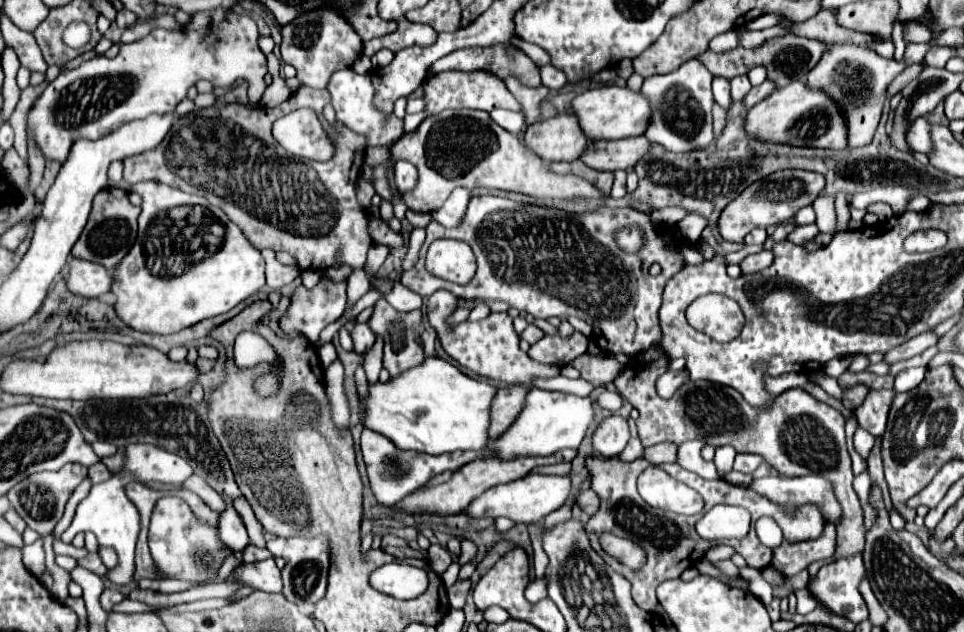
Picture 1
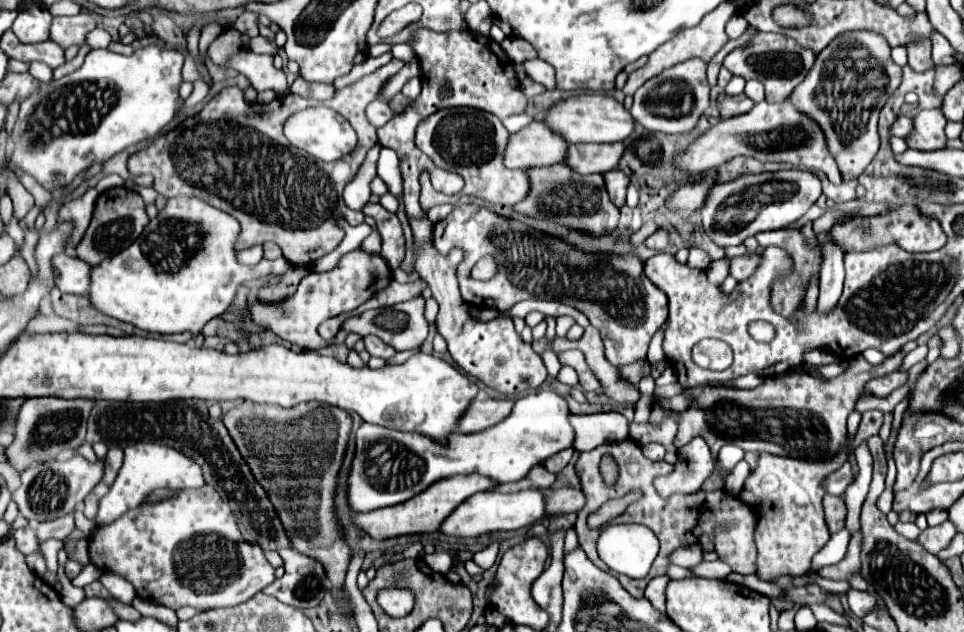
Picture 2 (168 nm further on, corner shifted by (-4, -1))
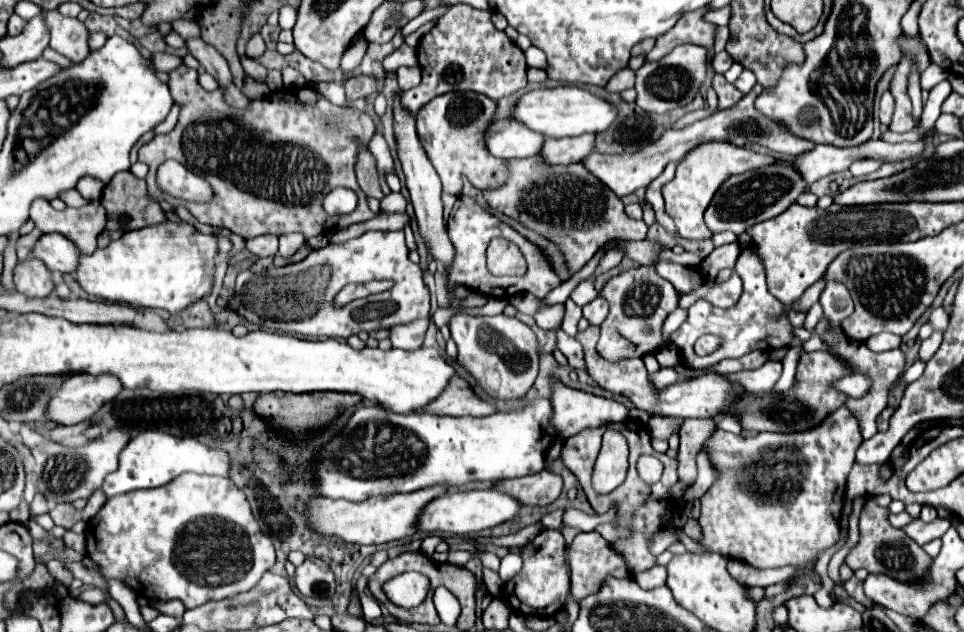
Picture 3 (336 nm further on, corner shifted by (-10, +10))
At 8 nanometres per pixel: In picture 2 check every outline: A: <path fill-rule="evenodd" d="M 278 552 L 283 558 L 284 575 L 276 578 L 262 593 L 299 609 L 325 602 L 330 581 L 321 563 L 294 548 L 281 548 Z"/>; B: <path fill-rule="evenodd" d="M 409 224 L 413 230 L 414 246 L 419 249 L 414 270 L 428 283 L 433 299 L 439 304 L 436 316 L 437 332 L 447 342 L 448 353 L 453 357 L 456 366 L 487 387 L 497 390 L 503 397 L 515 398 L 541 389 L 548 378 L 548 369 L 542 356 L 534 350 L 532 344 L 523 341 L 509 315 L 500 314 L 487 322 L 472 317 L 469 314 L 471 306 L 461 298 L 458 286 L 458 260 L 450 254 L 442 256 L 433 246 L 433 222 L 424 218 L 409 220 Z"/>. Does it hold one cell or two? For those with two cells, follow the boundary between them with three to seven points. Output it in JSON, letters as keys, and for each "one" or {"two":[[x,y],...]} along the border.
{"A":"one","B":"one"}

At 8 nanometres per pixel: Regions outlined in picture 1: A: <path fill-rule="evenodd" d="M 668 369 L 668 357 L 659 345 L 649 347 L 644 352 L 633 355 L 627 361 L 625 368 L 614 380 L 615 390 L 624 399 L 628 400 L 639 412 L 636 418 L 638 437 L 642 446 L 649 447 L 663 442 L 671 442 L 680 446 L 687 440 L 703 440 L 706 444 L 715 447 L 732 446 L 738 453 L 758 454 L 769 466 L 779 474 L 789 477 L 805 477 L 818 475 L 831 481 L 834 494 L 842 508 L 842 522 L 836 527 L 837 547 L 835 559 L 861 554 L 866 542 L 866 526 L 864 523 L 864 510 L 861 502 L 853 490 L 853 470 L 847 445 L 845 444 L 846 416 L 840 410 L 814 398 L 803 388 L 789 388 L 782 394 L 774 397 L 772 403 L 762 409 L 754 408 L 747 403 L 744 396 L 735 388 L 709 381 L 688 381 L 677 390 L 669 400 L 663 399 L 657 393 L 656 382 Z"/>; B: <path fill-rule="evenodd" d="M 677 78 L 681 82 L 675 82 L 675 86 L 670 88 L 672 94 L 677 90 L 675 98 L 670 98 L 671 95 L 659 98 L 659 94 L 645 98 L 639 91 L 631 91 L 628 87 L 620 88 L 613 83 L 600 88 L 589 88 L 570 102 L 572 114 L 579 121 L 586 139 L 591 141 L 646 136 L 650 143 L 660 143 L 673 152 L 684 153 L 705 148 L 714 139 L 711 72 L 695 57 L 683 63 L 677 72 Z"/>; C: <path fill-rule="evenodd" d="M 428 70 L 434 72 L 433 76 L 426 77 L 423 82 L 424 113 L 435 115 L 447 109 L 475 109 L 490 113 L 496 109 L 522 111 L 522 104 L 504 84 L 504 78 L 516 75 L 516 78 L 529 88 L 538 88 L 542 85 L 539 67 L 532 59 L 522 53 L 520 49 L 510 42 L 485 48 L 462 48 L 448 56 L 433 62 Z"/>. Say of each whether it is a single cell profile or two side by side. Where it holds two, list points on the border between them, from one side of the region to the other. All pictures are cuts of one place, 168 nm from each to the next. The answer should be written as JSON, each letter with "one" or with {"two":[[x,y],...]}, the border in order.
{"A":"one","B":{"two":[[646,98],[645,100],[649,107],[649,117],[642,135]]},"C":{"two":[[434,73],[446,69],[461,69],[464,71],[486,69],[503,81]]}}

